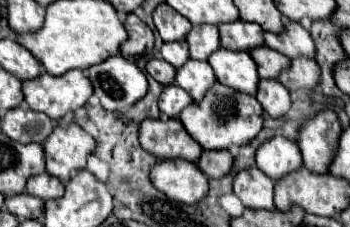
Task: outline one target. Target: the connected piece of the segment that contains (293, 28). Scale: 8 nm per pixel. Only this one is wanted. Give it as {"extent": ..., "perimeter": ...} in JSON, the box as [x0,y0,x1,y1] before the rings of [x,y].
{"extent":[264,20,314,58],"perimeter":[[[284,20],[284,30],[280,34],[264,32],[264,44],[268,48],[274,48],[288,58],[296,56],[310,56],[314,58],[314,42],[306,28],[302,28],[294,20]]]}

